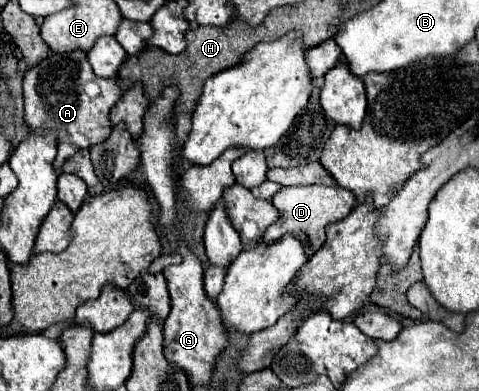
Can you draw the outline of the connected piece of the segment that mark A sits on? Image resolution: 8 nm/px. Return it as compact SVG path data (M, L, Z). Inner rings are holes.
M72 51L70 55L50 55L36 67L28 69L24 75L24 121L38 135L56 135L58 155L54 159L54 169L60 171L66 159L76 155L80 149L102 143L110 135L112 127L108 113L120 95L122 91L116 81L94 75L84 51ZM88 81L96 81L100 85L98 97L88 97L84 93L84 83Z

